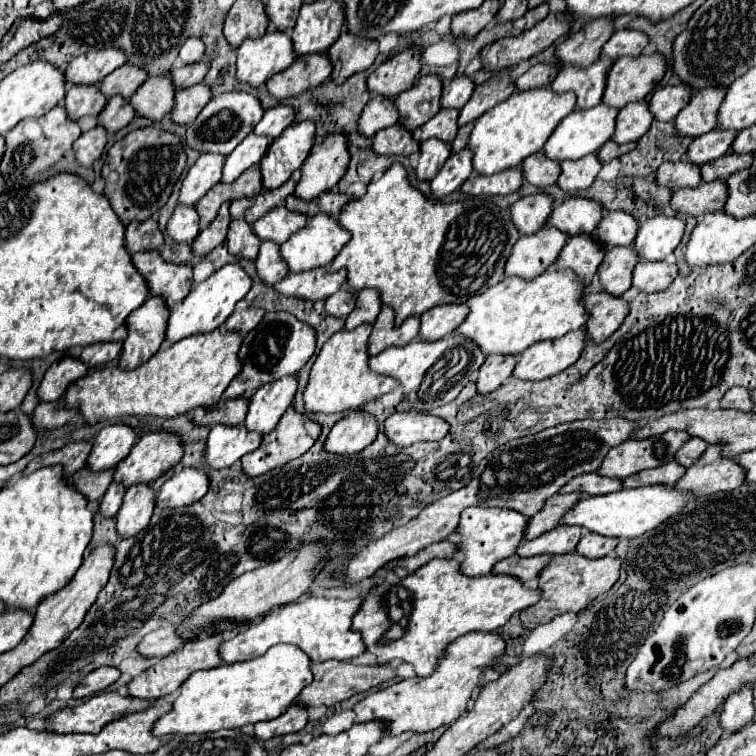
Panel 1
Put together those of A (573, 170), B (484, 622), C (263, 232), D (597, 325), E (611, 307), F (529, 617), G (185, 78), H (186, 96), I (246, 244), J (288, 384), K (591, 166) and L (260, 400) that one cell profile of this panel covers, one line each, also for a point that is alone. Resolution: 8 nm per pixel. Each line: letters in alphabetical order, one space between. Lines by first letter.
A K
B
C
D E
F
G
H
I
J L

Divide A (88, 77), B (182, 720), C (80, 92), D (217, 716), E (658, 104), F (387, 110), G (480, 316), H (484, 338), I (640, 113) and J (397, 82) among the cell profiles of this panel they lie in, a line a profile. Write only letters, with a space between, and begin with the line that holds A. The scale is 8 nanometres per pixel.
A
B D
C
E
F
G H
I
J

